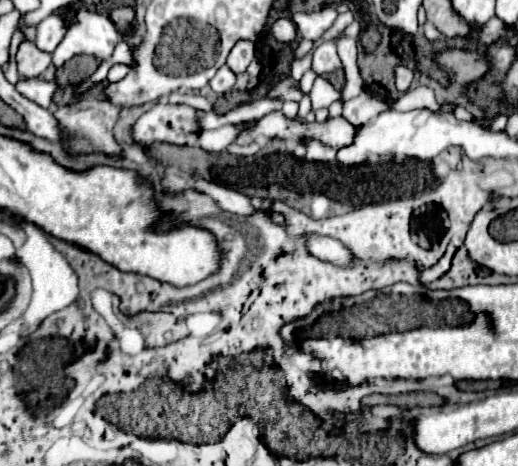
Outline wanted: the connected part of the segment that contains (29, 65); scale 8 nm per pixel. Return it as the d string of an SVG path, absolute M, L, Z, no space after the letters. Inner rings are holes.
M24 40L16 54L16 62L20 78L38 78L52 64L52 56L46 52L38 52L38 48L34 48L34 42Z

